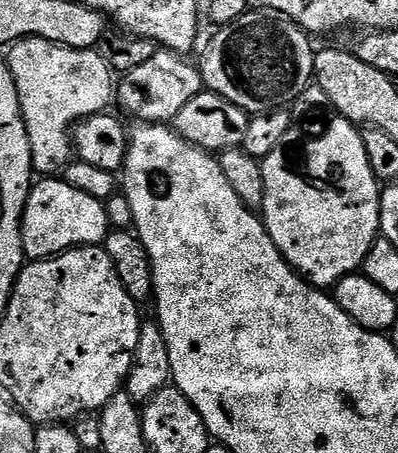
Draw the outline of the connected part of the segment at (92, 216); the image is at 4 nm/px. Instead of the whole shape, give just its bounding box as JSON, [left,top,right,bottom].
[20,179,110,259]

